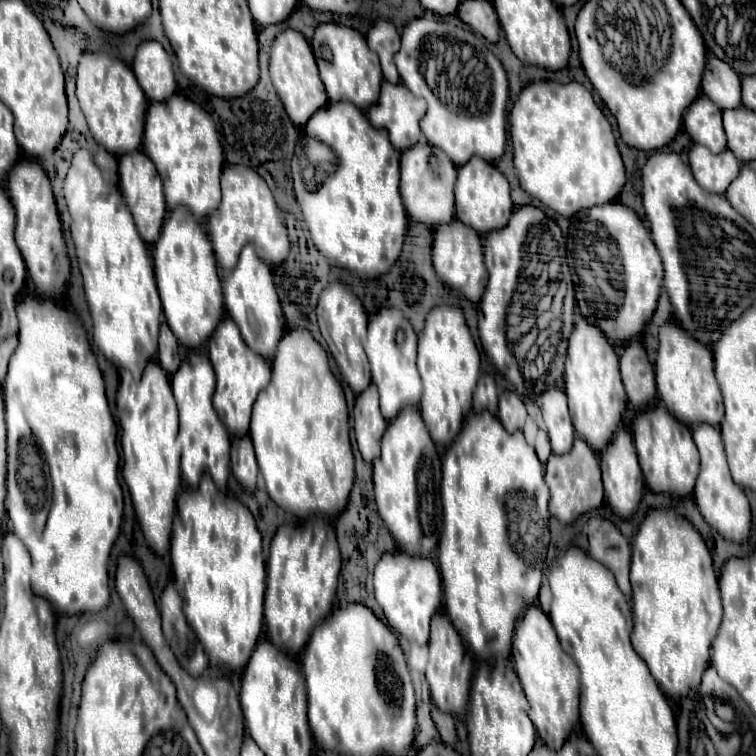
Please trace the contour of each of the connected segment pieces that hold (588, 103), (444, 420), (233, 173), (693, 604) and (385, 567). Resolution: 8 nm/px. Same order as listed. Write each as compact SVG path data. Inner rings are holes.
M554 81L528 83L520 91L510 111L510 135L514 147L514 167L520 179L520 187L564 217L570 217L594 205L614 201L624 187L624 163L616 145L612 125L602 113L602 109L596 105L592 93L576 81L566 85Z
M436 305L426 315L424 331L418 341L418 371L424 385L420 411L432 439L444 449L456 437L462 419L472 409L472 391L480 373L480 353L460 305Z
M226 165L222 171L222 203L208 217L208 235L222 271L236 265L236 257L246 243L254 243L256 253L268 265L278 265L288 255L290 243L286 225L266 181L246 165Z
M650 509L632 541L630 581L634 605L634 627L630 639L634 651L644 659L652 677L668 697L686 697L688 689L700 685L702 673L710 661L710 643L716 637L724 615L712 555L692 521L678 515L674 509Z
M384 553L374 569L374 593L390 627L406 639L426 643L430 619L442 607L442 577L432 557L410 557L408 553Z

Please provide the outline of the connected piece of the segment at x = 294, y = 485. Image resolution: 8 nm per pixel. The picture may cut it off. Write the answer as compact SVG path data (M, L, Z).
M294 327L282 335L276 355L272 359L270 385L260 393L252 409L250 437L254 441L256 459L266 489L282 509L292 511L300 519L308 519L318 513L336 515L346 507L348 493L354 483L354 455L350 445L346 397L342 385L330 371L324 347L312 337L308 329Z

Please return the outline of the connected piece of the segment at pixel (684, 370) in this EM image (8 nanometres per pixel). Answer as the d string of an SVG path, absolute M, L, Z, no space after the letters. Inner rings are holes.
M666 321L664 327L660 329L660 347L656 355L656 385L658 385L658 397L662 405L670 411L676 413L678 421L684 423L700 423L706 421L710 425L718 425L724 417L724 403L722 403L722 389L716 381L714 375L714 355L708 347L698 343L690 333L684 331L684 327L678 321Z

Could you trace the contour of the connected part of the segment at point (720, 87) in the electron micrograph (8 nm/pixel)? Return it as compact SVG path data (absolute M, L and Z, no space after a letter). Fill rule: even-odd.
M710 55L706 61L702 91L712 97L720 109L740 107L740 77L728 63L720 61L714 55Z

